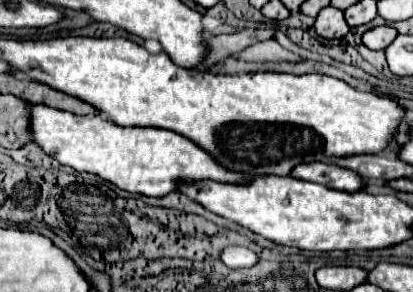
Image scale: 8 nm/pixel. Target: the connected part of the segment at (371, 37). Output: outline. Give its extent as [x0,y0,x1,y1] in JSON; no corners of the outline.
[363,26,397,50]

